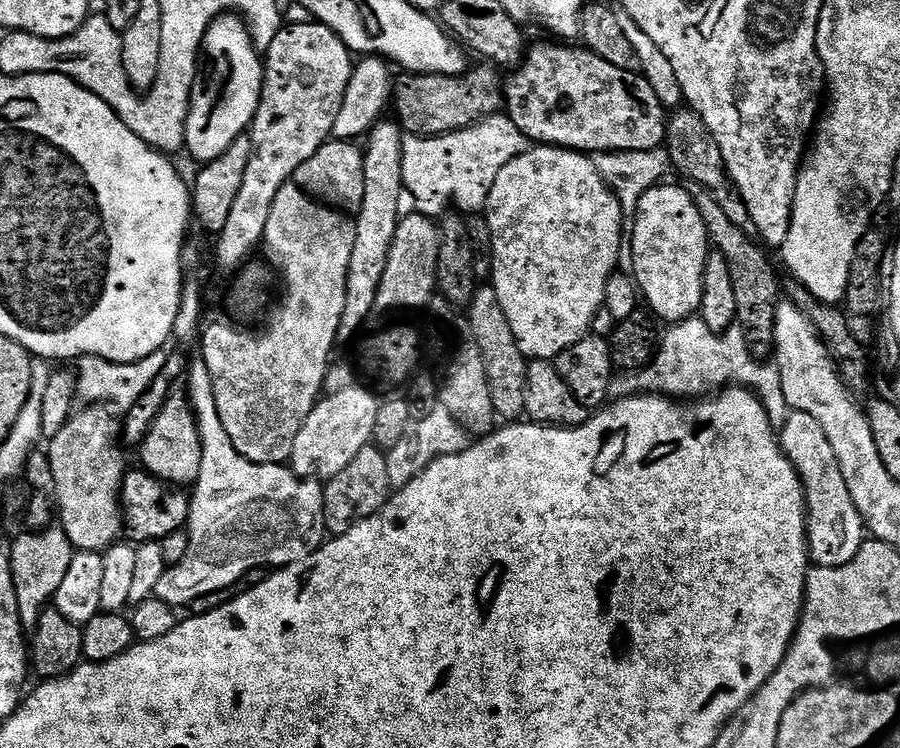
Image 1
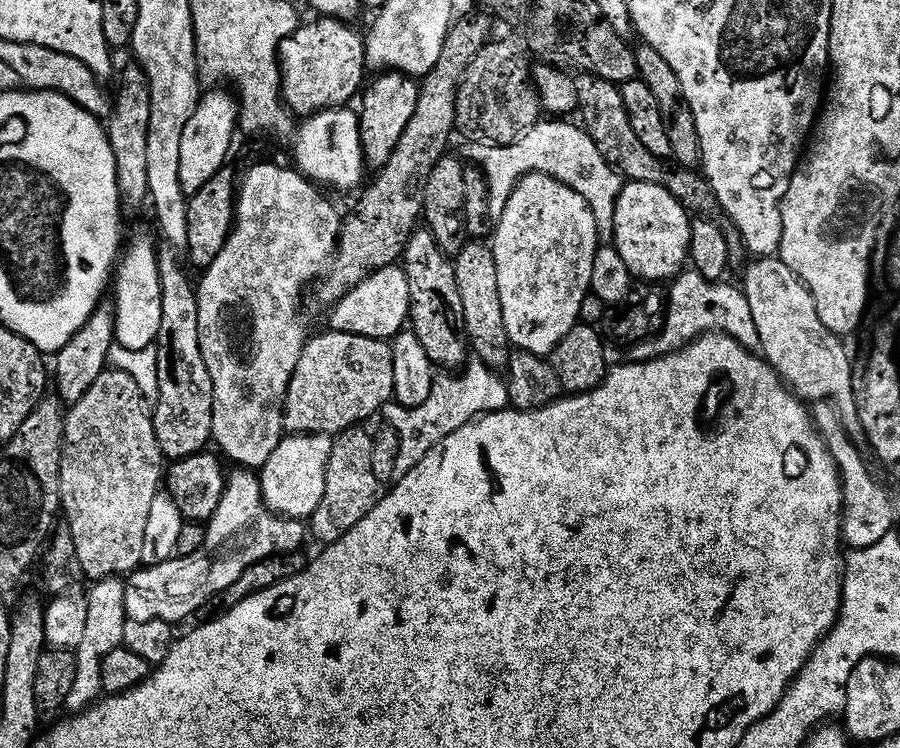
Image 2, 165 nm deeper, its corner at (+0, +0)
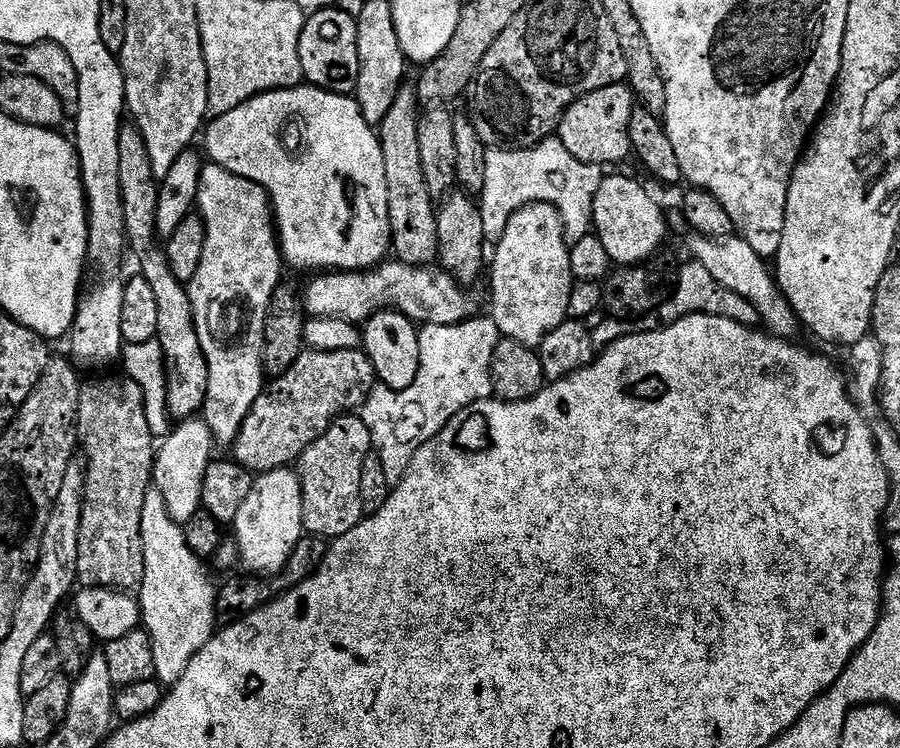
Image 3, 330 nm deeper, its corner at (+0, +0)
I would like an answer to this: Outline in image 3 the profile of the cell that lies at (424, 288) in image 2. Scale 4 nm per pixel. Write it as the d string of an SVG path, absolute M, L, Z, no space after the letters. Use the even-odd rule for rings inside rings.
M401 87L394 104L378 125L382 146L382 162L386 162L386 198L392 227L391 251L403 264L428 266L438 256L437 205L426 190L426 174L422 174L422 157L418 151L418 126L422 108L415 87Z

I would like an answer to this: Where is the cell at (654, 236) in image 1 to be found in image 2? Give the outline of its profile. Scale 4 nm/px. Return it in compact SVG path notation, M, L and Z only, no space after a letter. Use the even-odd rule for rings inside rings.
M628 182L620 191L614 210L614 247L622 254L622 262L626 262L633 277L644 282L668 282L685 271L689 263L692 221L693 217L670 190L650 186L650 182Z

